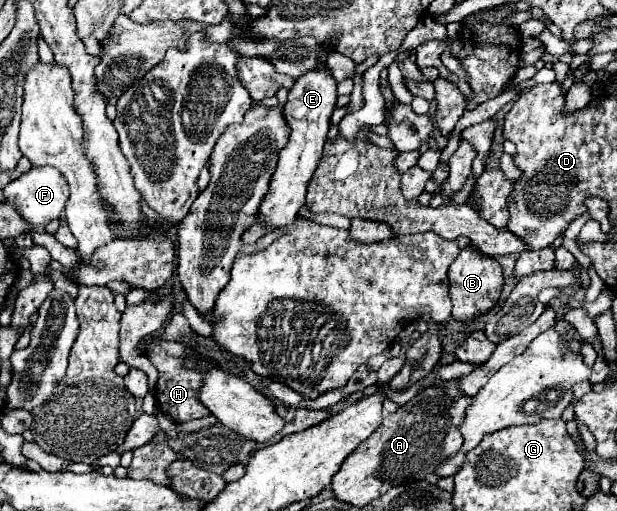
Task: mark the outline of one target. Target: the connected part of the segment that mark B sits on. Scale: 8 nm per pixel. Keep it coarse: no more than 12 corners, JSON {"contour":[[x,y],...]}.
{"contour":[[475,246],[449,268],[453,318],[489,312],[503,288],[503,268]]}

